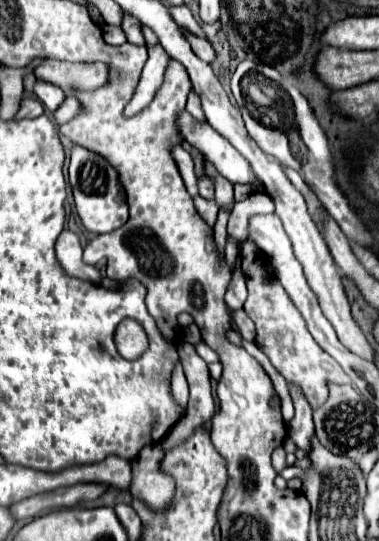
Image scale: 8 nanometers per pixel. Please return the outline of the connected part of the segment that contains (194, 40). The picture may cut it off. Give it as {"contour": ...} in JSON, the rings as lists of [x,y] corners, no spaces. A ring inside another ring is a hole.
{"contour":[[[184,30],[184,36],[186,36],[186,40],[190,42],[190,46],[192,46],[192,50],[194,50],[194,54],[196,54],[198,58],[202,58],[202,60],[208,62],[208,64],[214,60],[214,48],[210,46],[210,42],[208,42],[206,38],[200,38],[200,36],[192,34],[190,30]]]}

